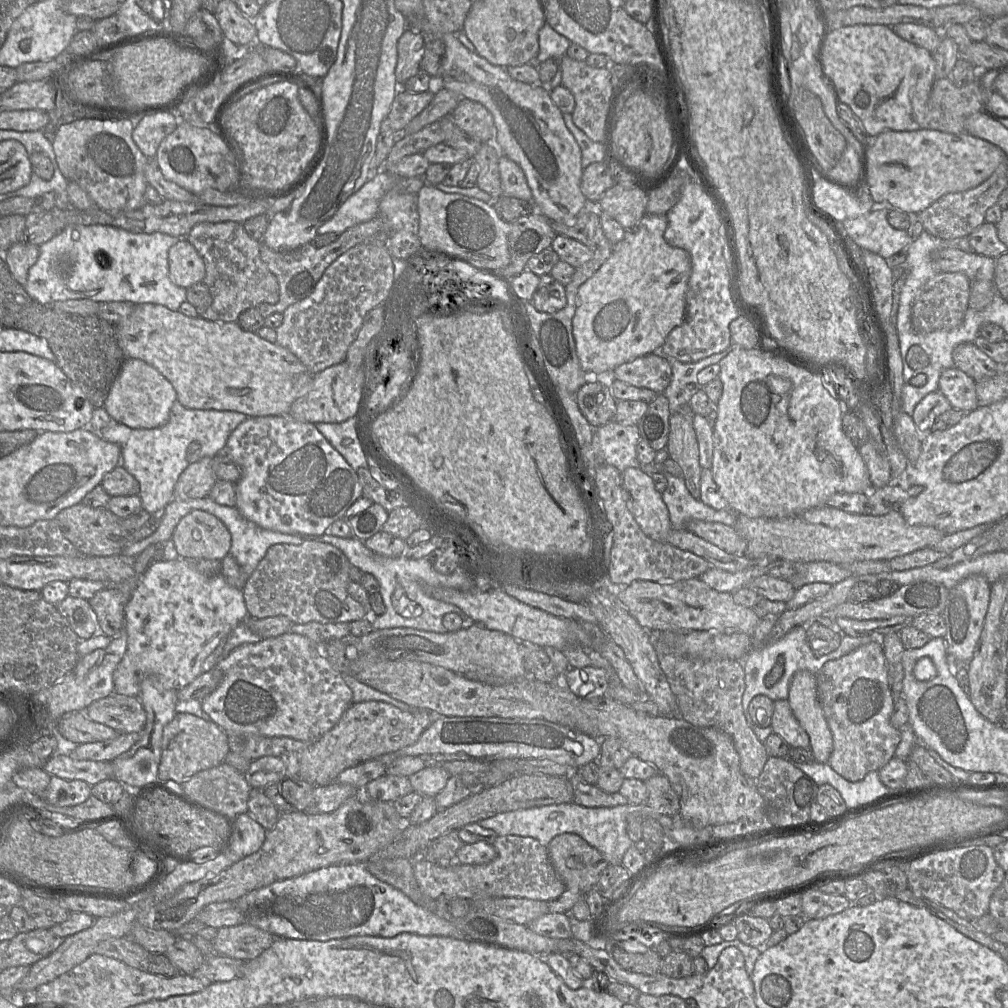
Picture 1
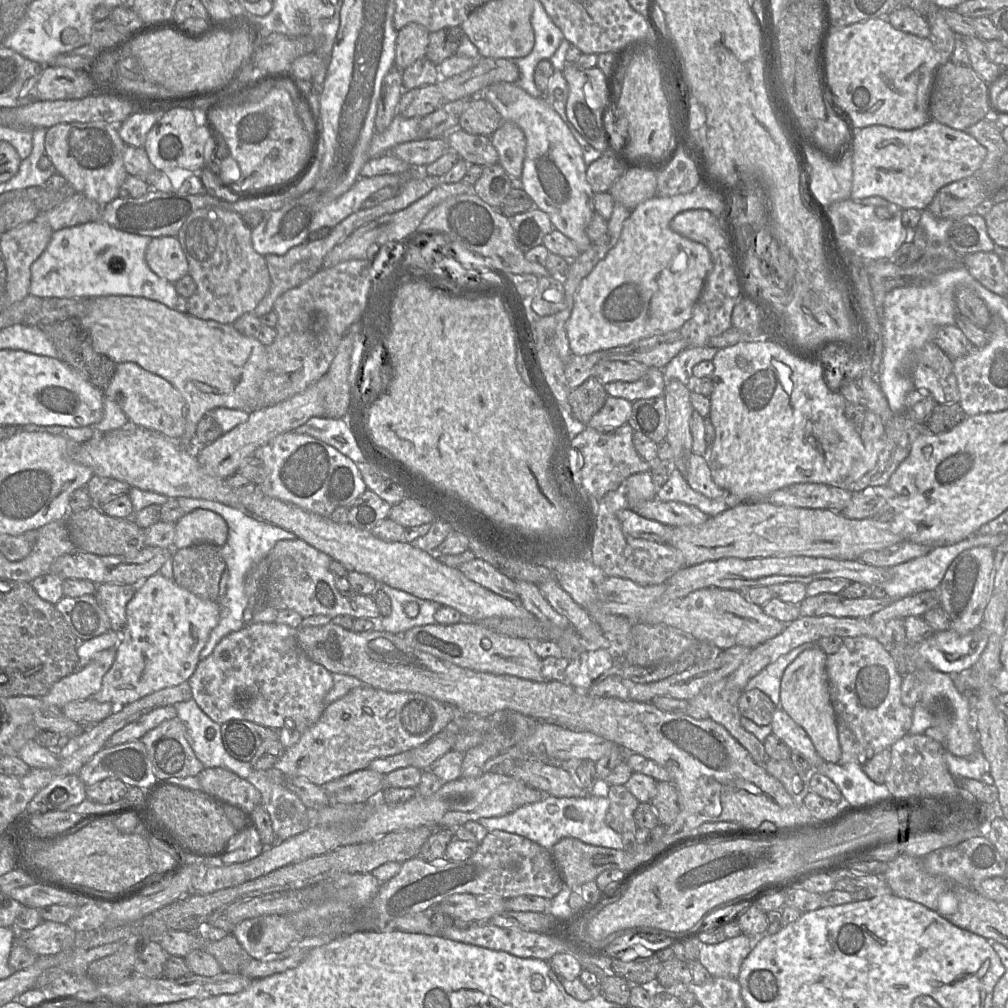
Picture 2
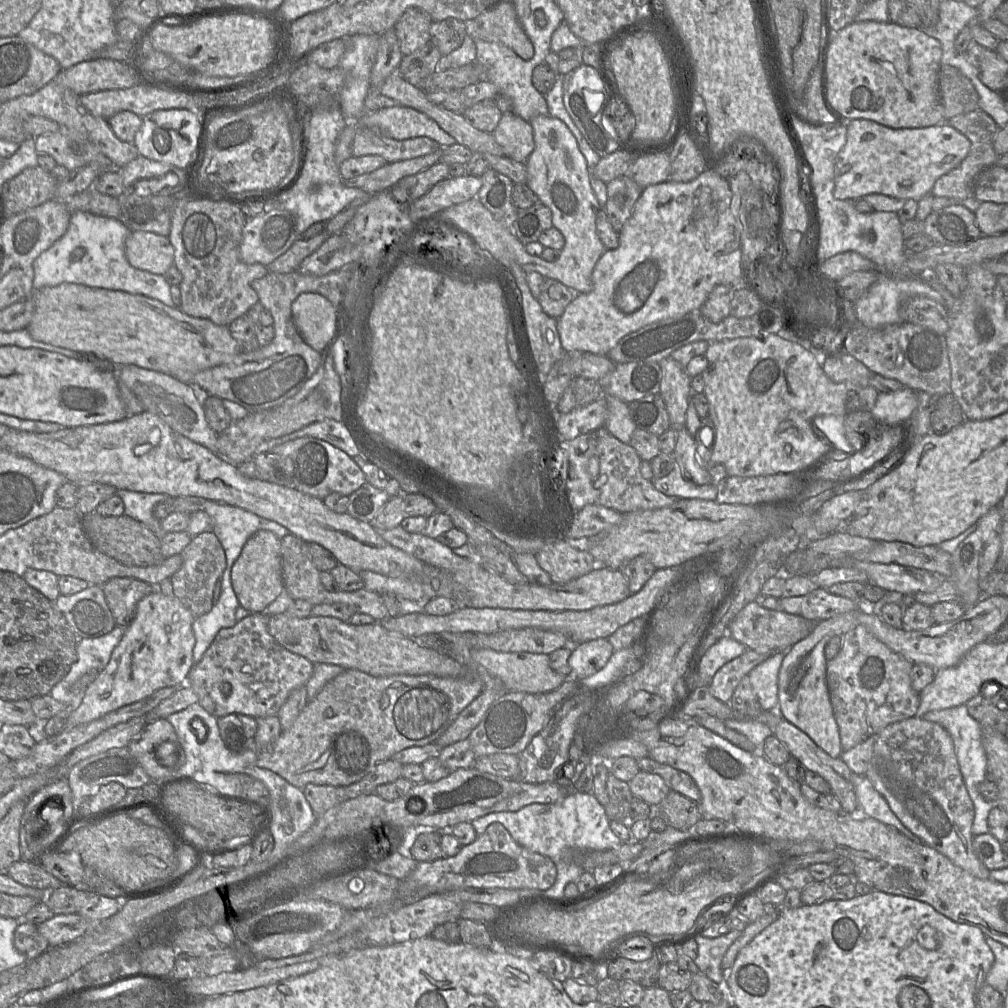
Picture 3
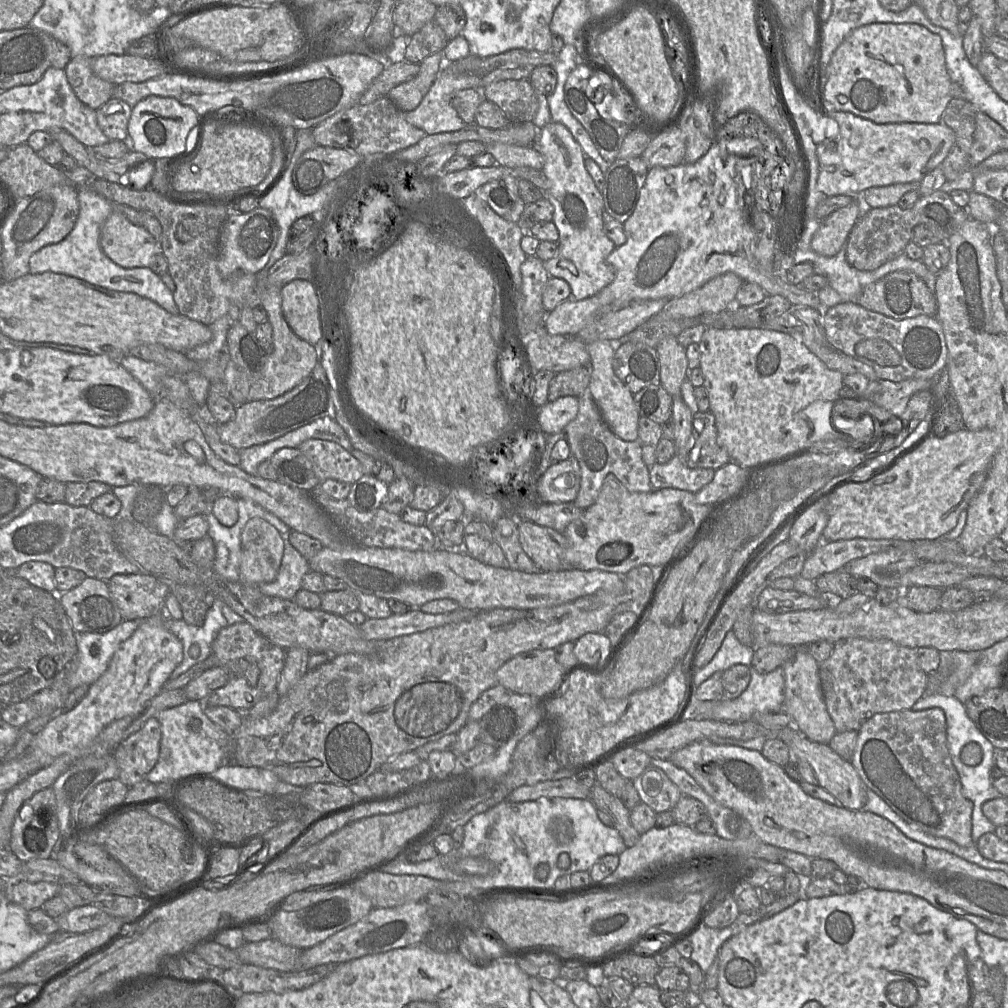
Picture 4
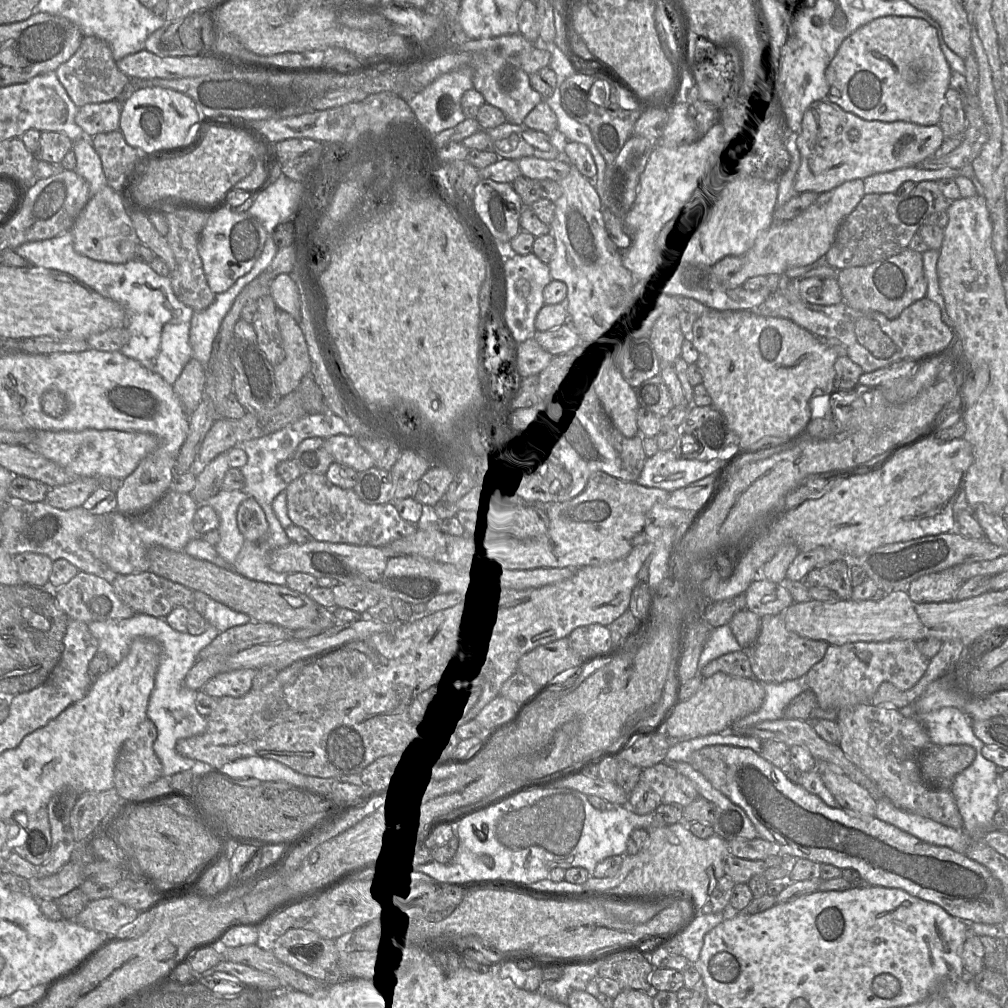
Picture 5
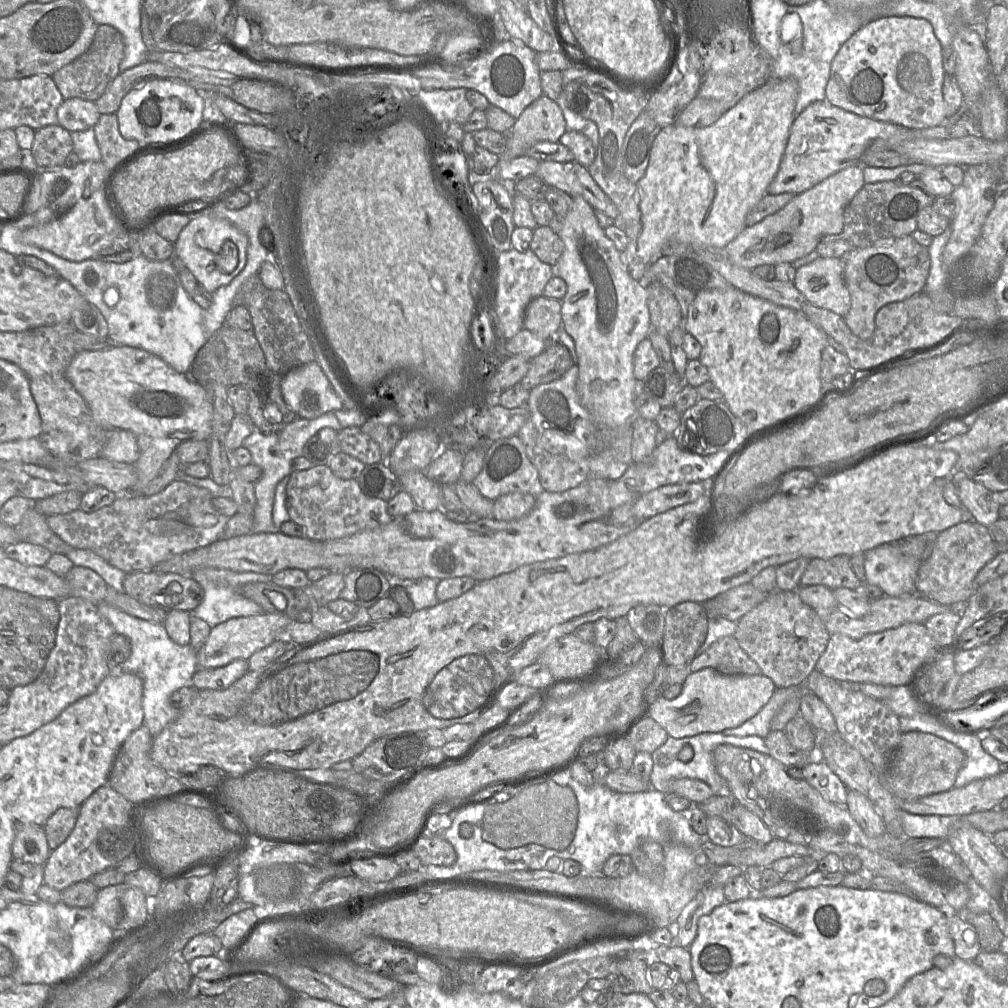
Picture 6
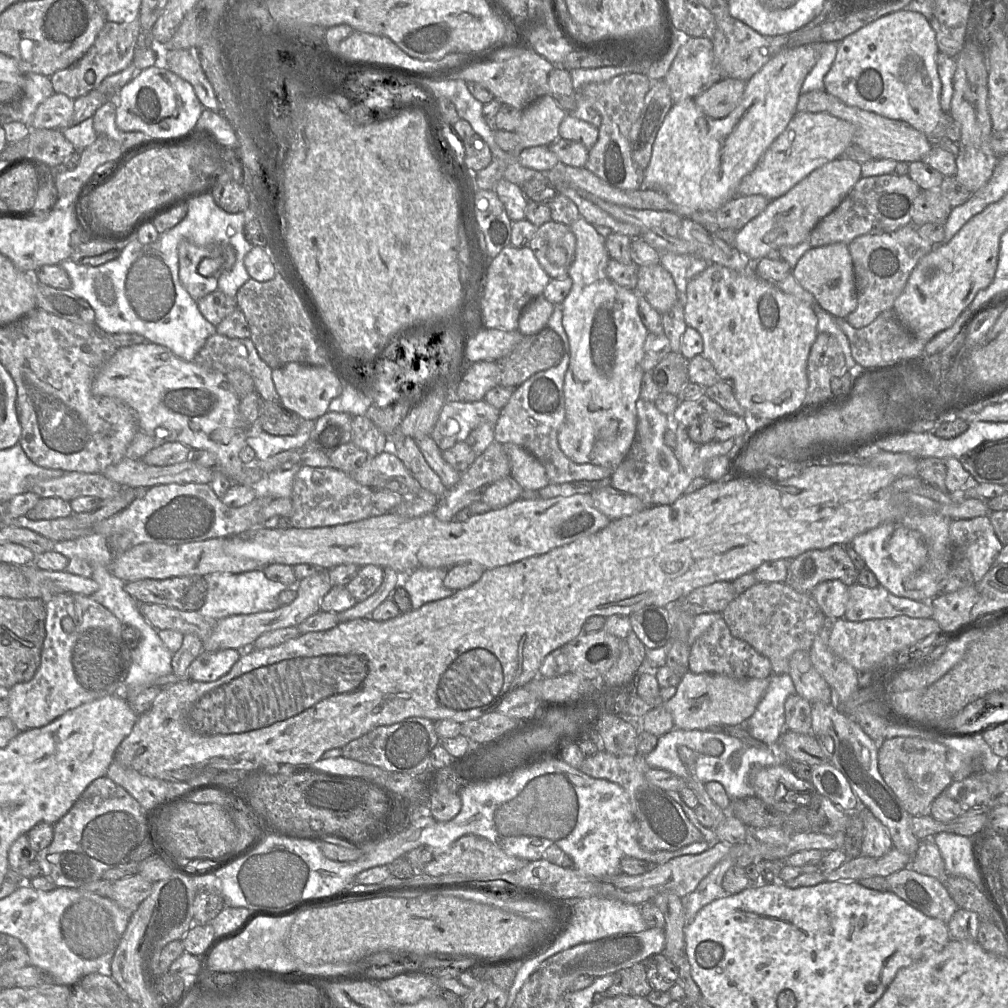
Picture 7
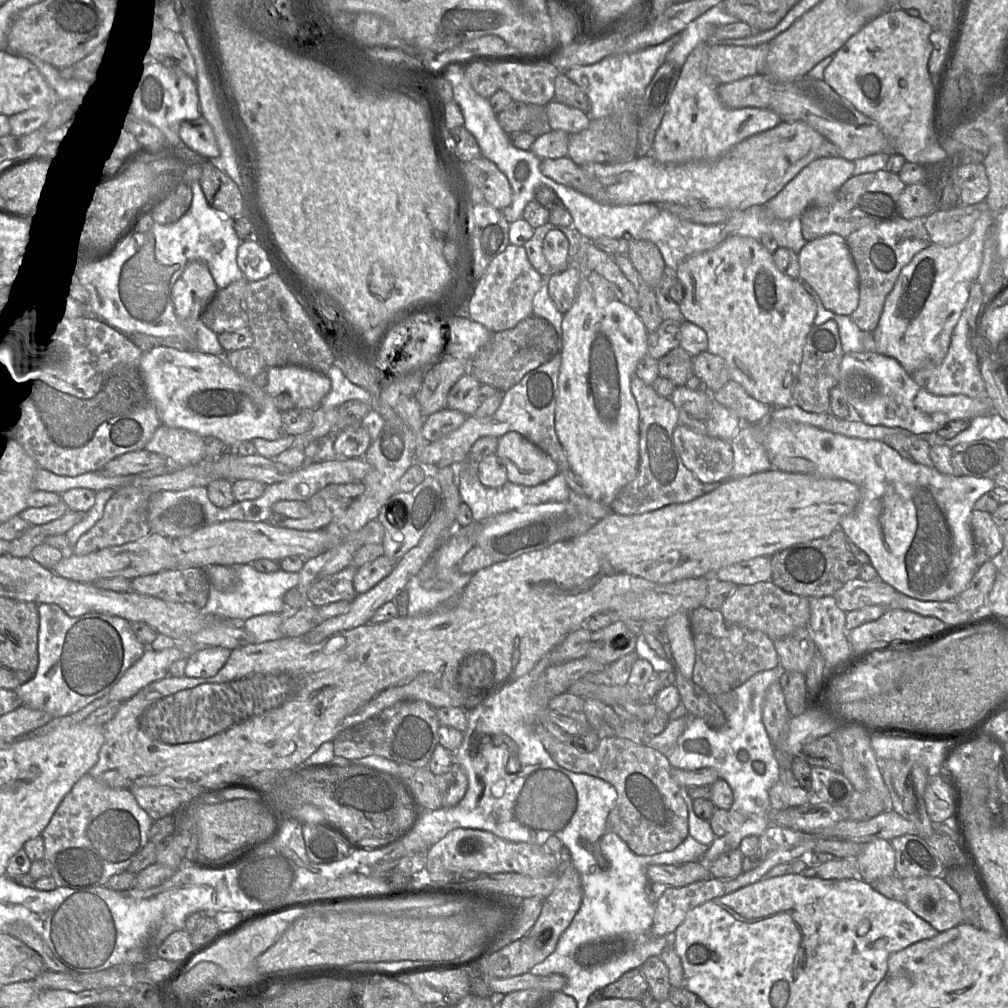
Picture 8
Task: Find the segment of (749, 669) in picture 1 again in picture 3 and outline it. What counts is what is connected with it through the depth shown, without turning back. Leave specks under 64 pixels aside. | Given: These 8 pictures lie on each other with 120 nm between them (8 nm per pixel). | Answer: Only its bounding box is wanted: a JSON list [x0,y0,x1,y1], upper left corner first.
[749,651,784,711]

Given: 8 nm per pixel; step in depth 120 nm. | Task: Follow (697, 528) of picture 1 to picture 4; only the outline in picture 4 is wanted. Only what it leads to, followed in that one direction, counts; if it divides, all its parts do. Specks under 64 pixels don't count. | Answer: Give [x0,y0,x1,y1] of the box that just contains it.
[564,387,653,509]

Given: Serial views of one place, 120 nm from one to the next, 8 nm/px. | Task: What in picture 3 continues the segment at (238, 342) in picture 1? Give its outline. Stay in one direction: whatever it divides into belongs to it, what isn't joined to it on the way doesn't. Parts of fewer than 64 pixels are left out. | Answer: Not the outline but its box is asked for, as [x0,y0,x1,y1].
[26,283,240,384]

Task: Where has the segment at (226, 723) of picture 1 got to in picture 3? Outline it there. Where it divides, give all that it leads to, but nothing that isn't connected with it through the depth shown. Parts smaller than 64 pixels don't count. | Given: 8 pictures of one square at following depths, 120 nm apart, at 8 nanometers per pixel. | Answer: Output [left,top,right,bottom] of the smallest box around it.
[186,613,314,718]

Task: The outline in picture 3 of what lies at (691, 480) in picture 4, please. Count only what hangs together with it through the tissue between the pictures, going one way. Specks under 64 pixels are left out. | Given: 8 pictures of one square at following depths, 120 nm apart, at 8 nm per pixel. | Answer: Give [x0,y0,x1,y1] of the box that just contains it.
[652,463,717,501]

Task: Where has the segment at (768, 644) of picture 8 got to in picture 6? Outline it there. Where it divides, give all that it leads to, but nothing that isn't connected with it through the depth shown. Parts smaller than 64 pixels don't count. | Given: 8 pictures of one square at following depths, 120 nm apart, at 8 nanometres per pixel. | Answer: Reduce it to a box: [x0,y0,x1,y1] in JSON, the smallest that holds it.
[690,636,760,675]

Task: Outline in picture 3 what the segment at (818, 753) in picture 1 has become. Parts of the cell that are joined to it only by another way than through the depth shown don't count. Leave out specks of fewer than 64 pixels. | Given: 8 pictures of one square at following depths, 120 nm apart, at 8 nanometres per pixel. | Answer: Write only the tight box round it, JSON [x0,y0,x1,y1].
[778,607,861,758]

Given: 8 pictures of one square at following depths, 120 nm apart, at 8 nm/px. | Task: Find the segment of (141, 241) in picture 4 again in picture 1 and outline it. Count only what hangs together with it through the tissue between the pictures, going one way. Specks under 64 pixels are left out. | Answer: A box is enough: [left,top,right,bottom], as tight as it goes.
[168,238,206,289]

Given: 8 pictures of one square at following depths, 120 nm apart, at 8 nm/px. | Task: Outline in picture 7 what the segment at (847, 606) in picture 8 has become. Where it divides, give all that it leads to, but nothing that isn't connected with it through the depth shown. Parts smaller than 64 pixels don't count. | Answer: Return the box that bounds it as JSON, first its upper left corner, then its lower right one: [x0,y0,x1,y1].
[809,581,848,620]

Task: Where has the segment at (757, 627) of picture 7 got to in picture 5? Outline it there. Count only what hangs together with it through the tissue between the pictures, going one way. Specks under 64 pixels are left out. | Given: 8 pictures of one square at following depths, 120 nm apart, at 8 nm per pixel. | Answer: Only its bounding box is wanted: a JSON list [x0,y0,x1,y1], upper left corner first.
[746,612,829,683]

